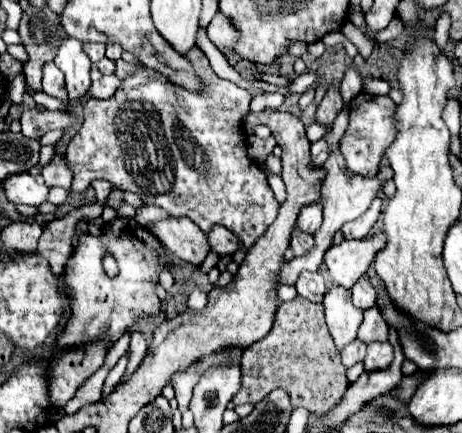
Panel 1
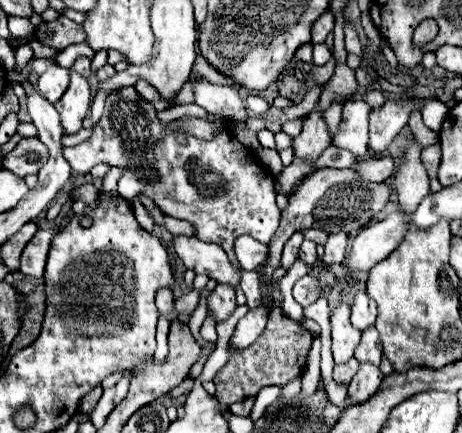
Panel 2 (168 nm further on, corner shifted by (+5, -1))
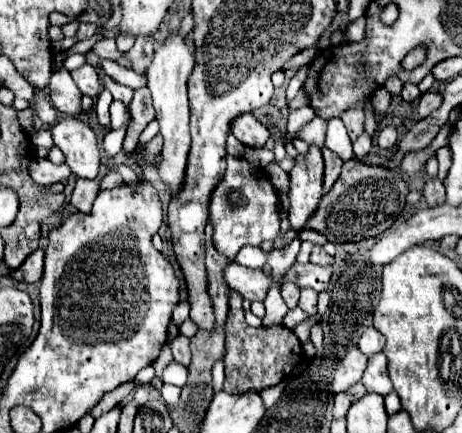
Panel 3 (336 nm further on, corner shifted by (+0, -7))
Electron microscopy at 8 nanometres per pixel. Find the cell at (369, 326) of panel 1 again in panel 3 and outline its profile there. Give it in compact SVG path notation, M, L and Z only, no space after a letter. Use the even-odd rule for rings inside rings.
M383 351L369 357L367 369L365 369L361 381L369 393L379 393L385 397L393 391L393 383L387 375L387 359L385 359Z

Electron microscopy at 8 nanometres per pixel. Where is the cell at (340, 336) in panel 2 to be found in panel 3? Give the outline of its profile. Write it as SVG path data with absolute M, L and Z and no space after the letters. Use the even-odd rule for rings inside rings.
M349 347L347 353L339 359L339 365L333 375L333 393L347 391L351 385L355 385L367 365L367 357L361 355L359 347Z

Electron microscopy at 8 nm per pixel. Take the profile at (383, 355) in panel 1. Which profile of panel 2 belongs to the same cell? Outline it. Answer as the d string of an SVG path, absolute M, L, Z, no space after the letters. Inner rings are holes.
M360 365L356 377L348 385L348 397L352 405L360 405L368 401L380 387L382 373L376 365Z

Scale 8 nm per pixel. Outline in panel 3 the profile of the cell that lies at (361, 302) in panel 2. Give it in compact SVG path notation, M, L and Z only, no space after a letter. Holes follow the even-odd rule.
M365 327L363 329L363 335L359 337L359 349L369 357L377 351L383 349L383 343L385 343L385 337L381 337L381 331L377 331L375 327Z

